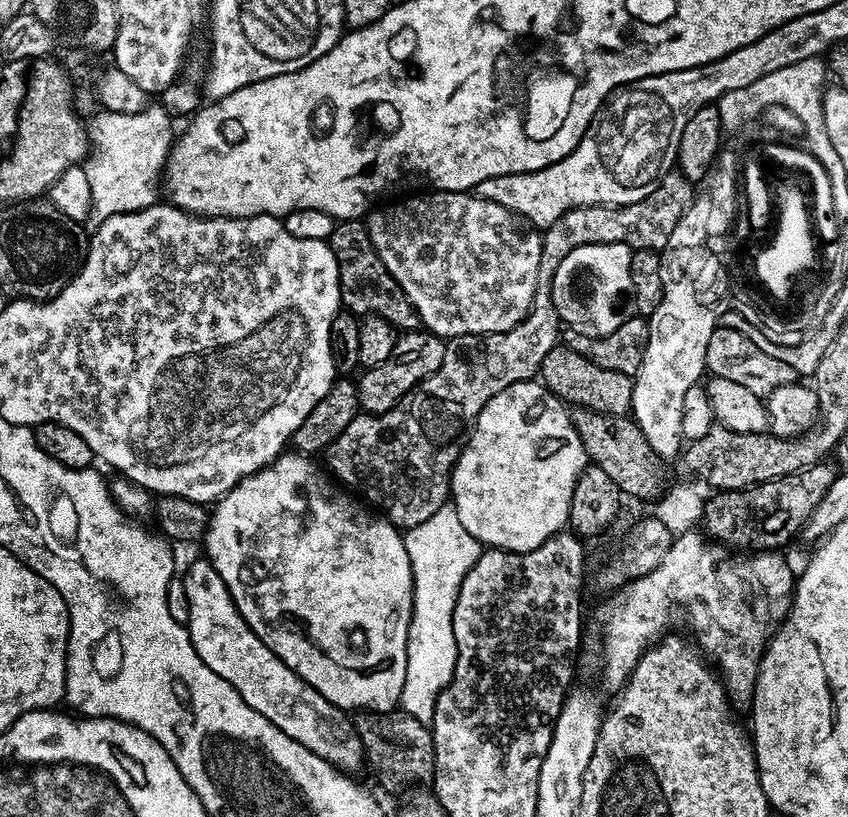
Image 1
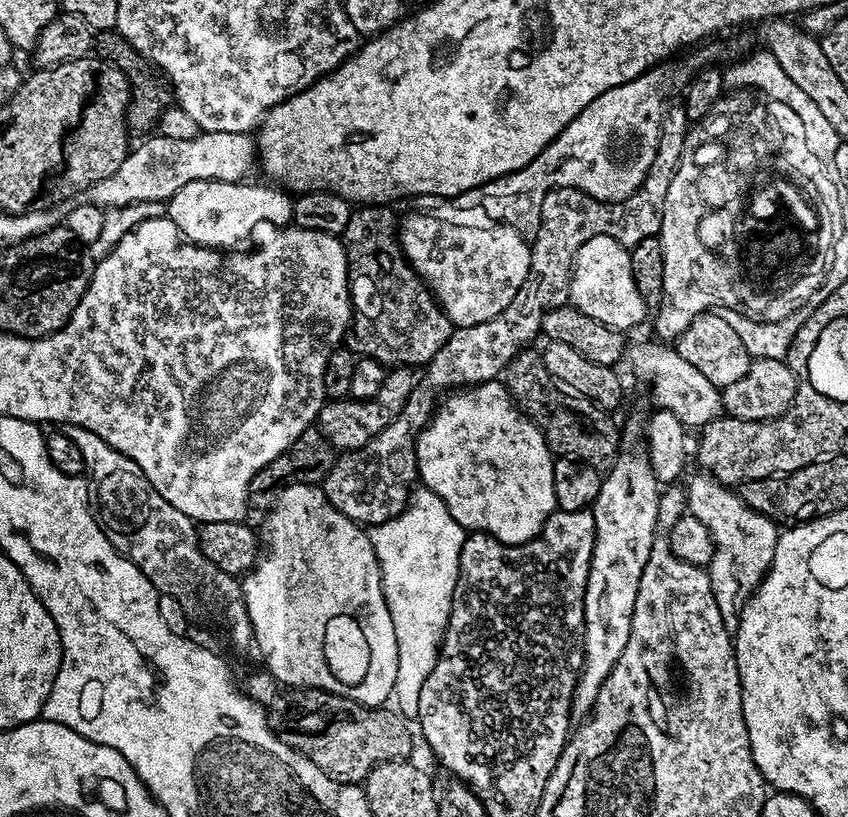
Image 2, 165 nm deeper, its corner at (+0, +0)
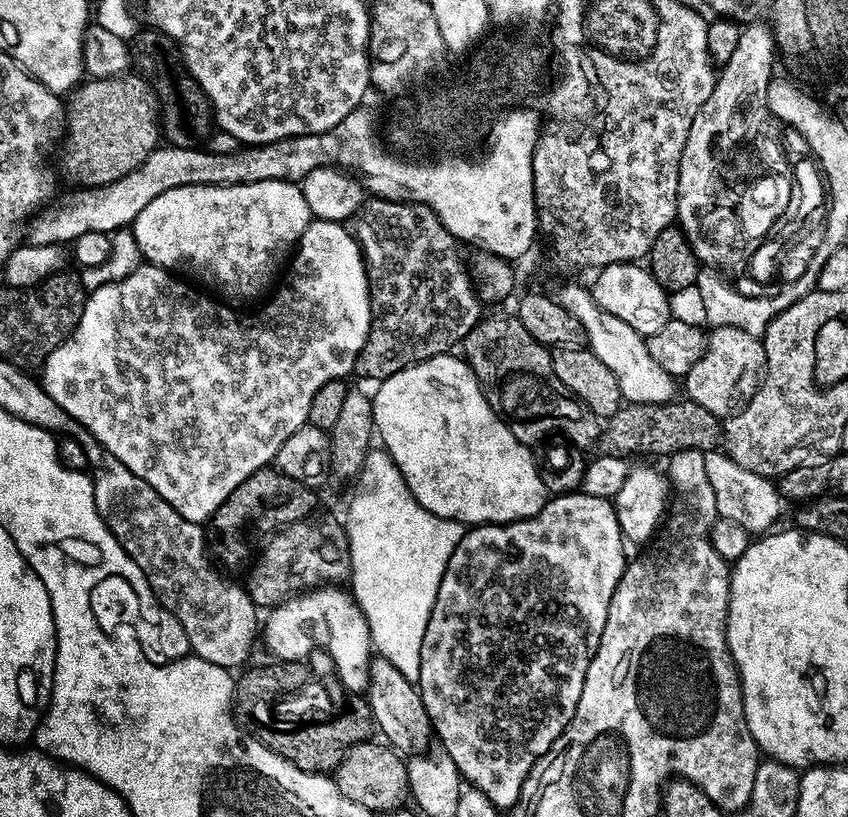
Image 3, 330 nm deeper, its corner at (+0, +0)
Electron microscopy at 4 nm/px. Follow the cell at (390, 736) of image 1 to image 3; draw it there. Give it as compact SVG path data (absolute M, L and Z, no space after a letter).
M352 698L343 707L344 716L340 716L336 724L324 724L324 728L308 728L308 732L268 732L268 728L264 728L264 732L260 732L260 741L274 750L274 754L298 766L298 770L317 774L335 773L348 750L355 744L365 743L371 737L368 735L374 732L372 711L367 699Z

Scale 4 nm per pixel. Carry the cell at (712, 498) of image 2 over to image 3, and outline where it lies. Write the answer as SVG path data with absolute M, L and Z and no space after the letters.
M723 450L708 451L704 453L704 457L706 475L710 477L710 486L714 486L717 517L734 518L734 522L746 526L746 530L753 534L767 533L773 527L771 524L780 516L782 497L779 487L767 476L742 470L742 466L738 466L738 462L730 459Z

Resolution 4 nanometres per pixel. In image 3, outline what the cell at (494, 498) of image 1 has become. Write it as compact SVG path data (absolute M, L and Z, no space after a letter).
M445 354L435 356L429 360L418 362L414 366L406 366L406 370L398 370L390 378L379 381L375 385L376 392L372 396L372 422L375 435L381 440L383 451L388 453L388 457L398 466L398 470L406 486L412 491L415 498L430 514L441 516L447 520L456 520L465 526L479 526L482 524L513 524L515 520L525 520L534 514L538 514L544 509L545 500L549 499L550 493L542 486L542 478L536 469L536 458L533 449L522 443L509 430L508 425L501 420L498 413L490 406L490 402L484 396L479 382L472 374L472 368L468 361L456 354Z

